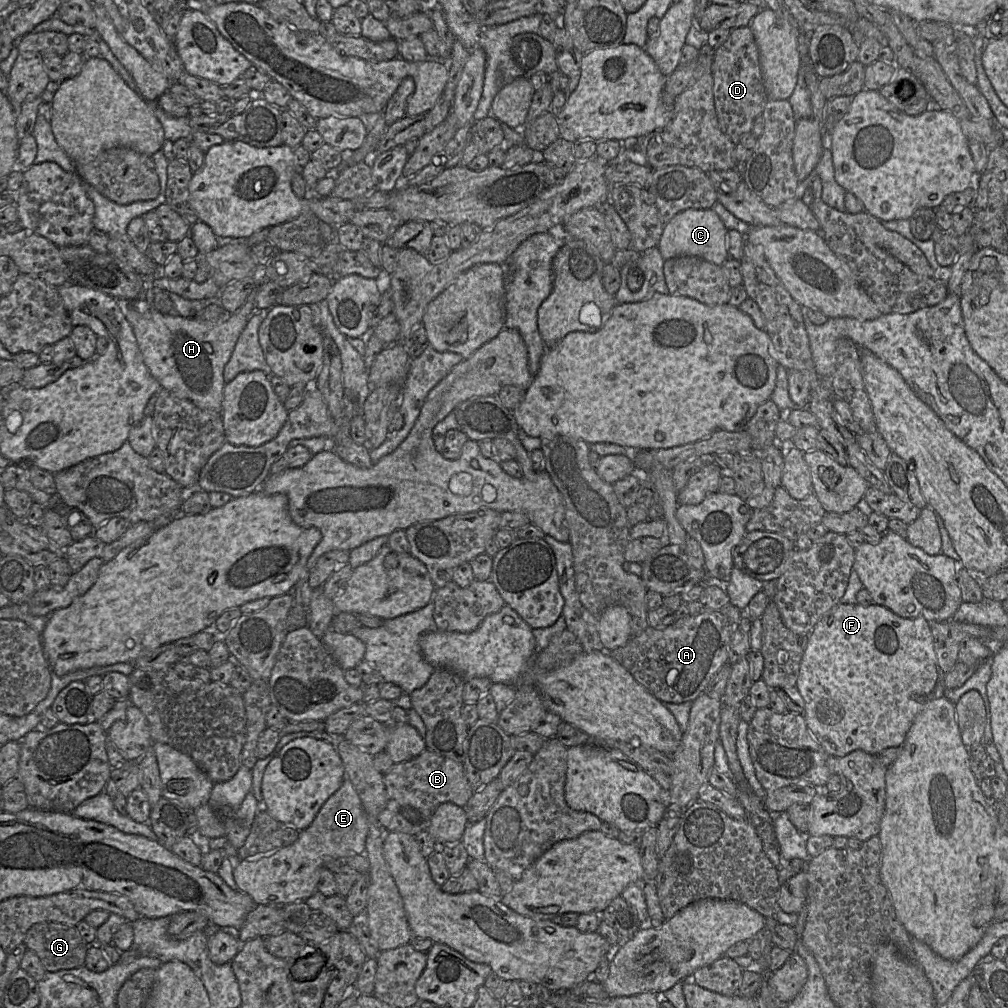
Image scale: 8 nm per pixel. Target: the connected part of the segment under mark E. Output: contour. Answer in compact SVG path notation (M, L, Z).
M345 778L341 787L331 795L321 807L312 824L303 831L296 842L276 851L257 854L242 859L233 869L233 877L239 891L252 897L257 905L284 906L294 902L306 901L317 891L317 884L324 863L333 858L346 858L366 852L366 839L369 830L369 818L363 808L361 799L352 782Z

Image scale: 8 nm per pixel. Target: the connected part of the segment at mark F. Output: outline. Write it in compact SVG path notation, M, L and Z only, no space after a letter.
M838 603L813 627L809 634L808 642L800 663L799 675L795 687L804 700L803 716L810 733L814 739L831 756L842 757L855 750L863 750L871 755L877 755L889 747L901 747L915 717L928 701L944 694L944 673L940 668L934 650L933 636L929 621L923 616L917 618L903 618L890 609L875 603L870 604L847 604Z

